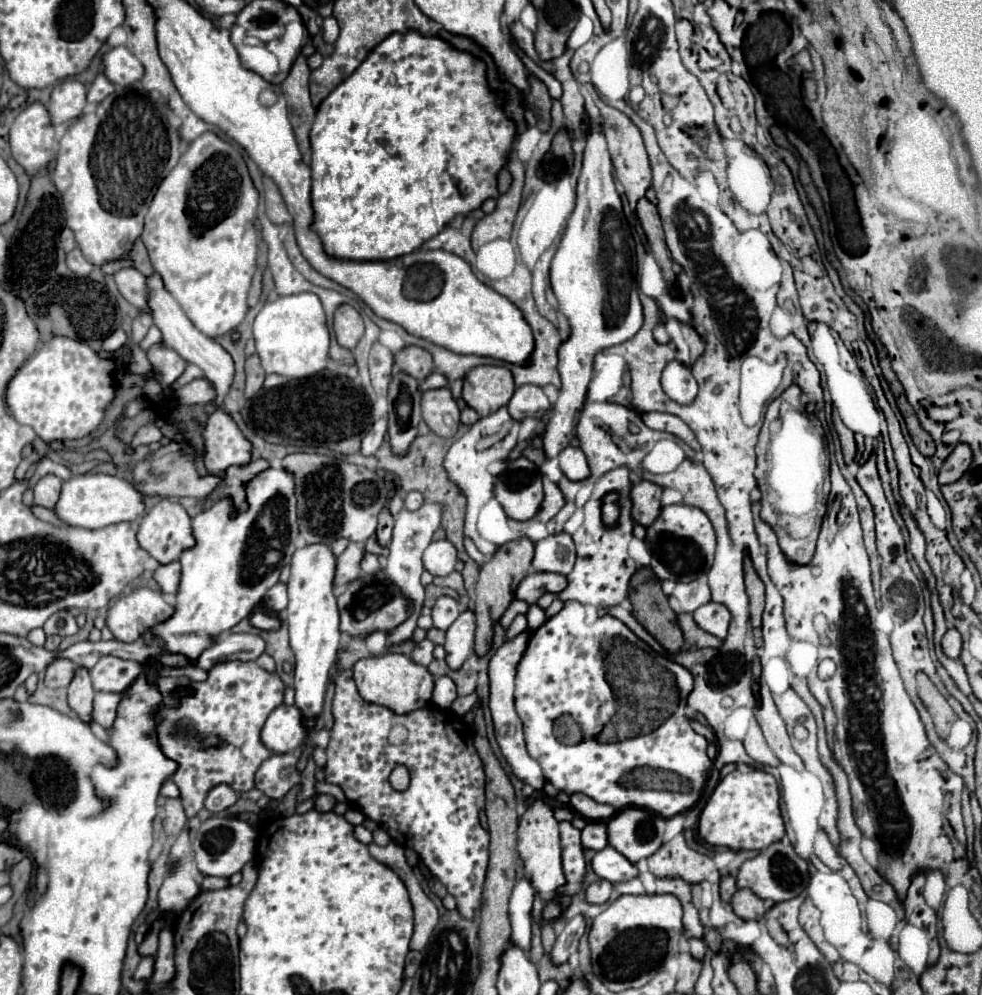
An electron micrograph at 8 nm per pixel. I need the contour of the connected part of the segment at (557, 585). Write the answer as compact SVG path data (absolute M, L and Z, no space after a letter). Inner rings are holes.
M529 571L527 577L517 585L515 589L515 597L523 599L527 603L537 603L537 599L551 591L551 593L559 593L561 589L565 589L567 579L563 575L557 573L537 573L537 571Z

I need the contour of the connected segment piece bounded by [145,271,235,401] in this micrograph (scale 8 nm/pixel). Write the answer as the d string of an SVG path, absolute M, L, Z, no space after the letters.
M153 271L151 275L145 277L145 285L147 285L147 293L149 293L147 303L149 303L149 309L151 309L151 315L153 315L153 323L163 333L163 341L171 349L175 349L185 361L195 363L203 369L205 377L213 383L213 387L217 391L217 397L221 401L229 393L229 389L233 385L233 377L235 377L235 363L233 363L231 355L215 339L199 333L199 329L195 329L195 325L191 325L191 321L187 319L187 315L183 313L179 303L173 299L173 295L169 291L165 291L163 279L157 271Z

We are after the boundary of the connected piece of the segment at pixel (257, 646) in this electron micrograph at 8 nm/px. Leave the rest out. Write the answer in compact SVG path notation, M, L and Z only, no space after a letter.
M225 633L203 657L199 657L201 669L211 669L223 661L255 661L265 651L265 641L253 633Z

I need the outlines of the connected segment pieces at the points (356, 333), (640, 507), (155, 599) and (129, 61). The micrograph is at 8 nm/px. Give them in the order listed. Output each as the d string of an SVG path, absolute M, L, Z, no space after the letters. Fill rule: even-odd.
M341 305L335 311L333 331L341 347L353 349L359 343L359 339L363 337L363 319L351 305Z
M639 481L639 483L633 483L631 487L631 517L641 523L643 527L651 525L651 521L655 521L655 517L659 517L659 509L661 509L661 493L663 489L655 483L649 483L649 481Z
M141 587L143 591L133 591L121 597L107 613L107 627L117 641L131 643L139 637L147 639L147 625L171 617L171 605L161 597L159 591Z
M113 47L101 57L101 73L115 85L131 85L143 77L141 61L127 47Z

